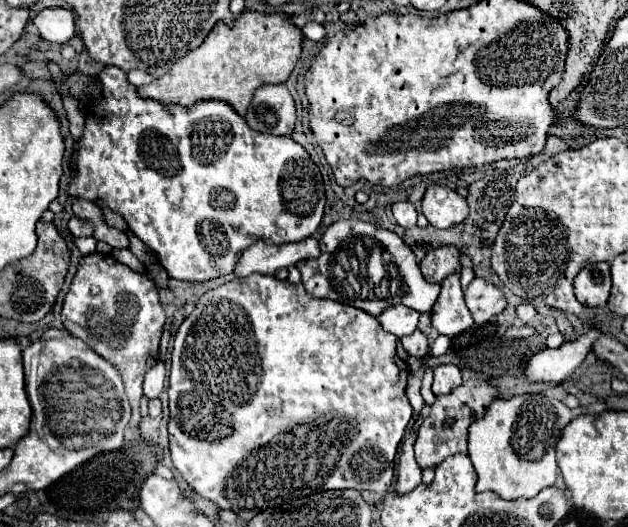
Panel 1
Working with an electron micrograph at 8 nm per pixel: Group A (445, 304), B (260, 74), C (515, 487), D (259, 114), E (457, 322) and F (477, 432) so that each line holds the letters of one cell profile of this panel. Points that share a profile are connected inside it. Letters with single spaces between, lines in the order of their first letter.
A E
B
C F
D

